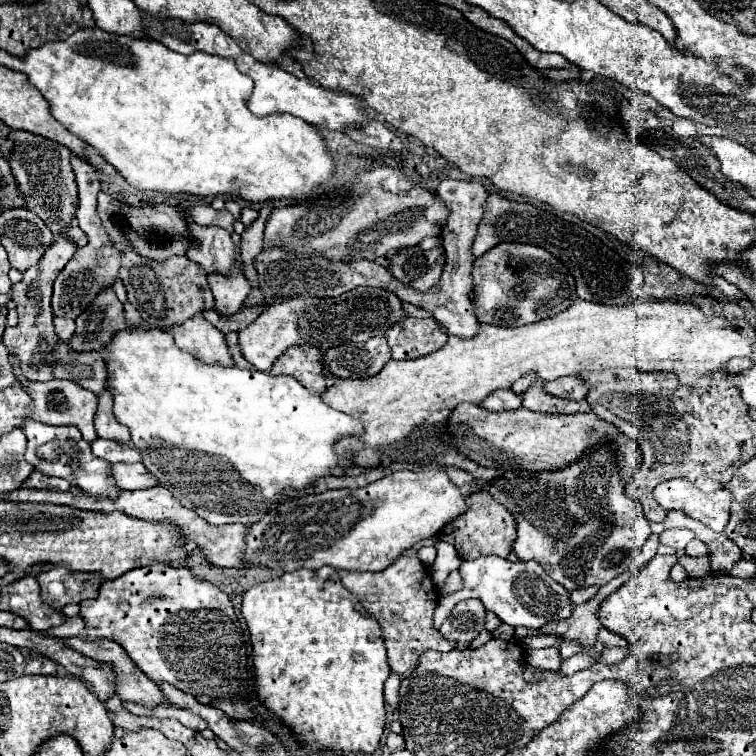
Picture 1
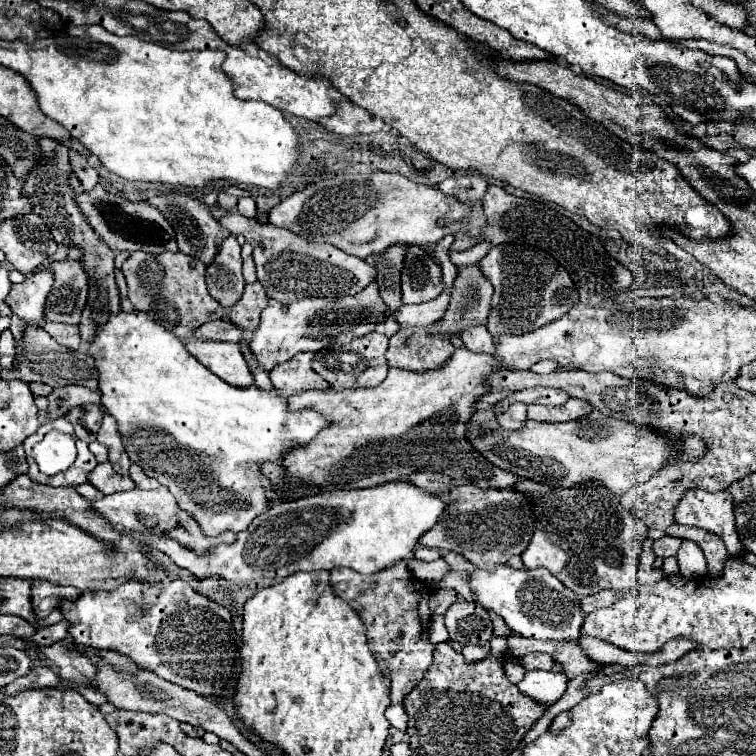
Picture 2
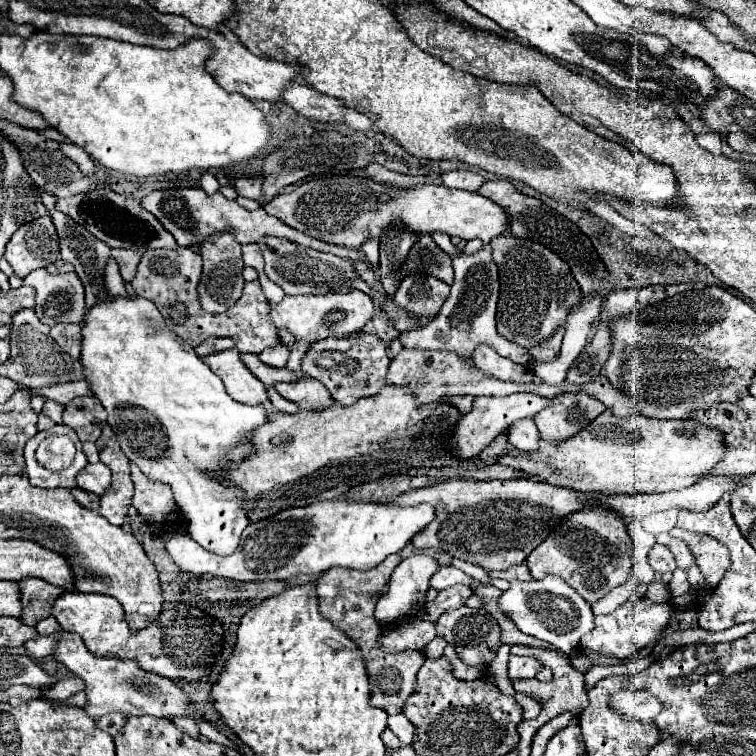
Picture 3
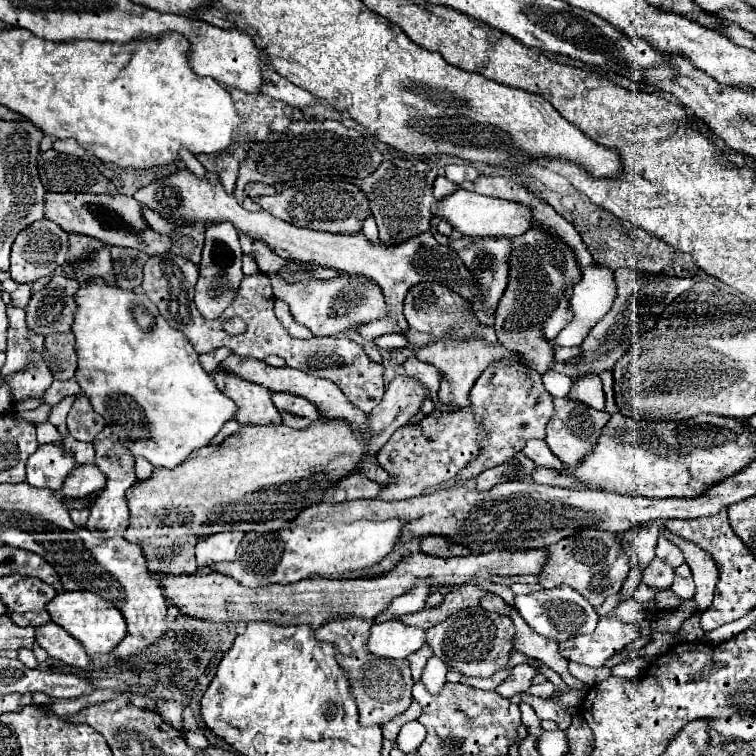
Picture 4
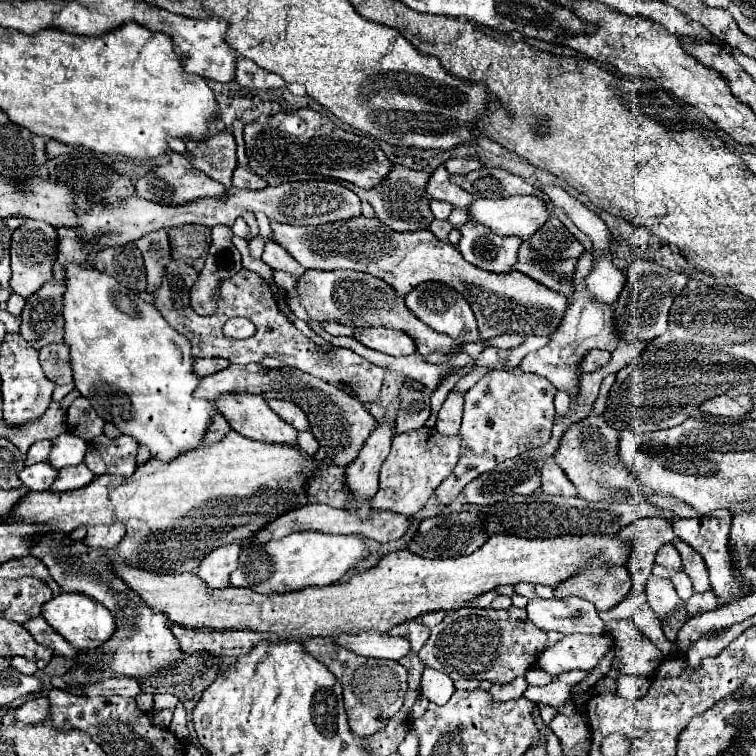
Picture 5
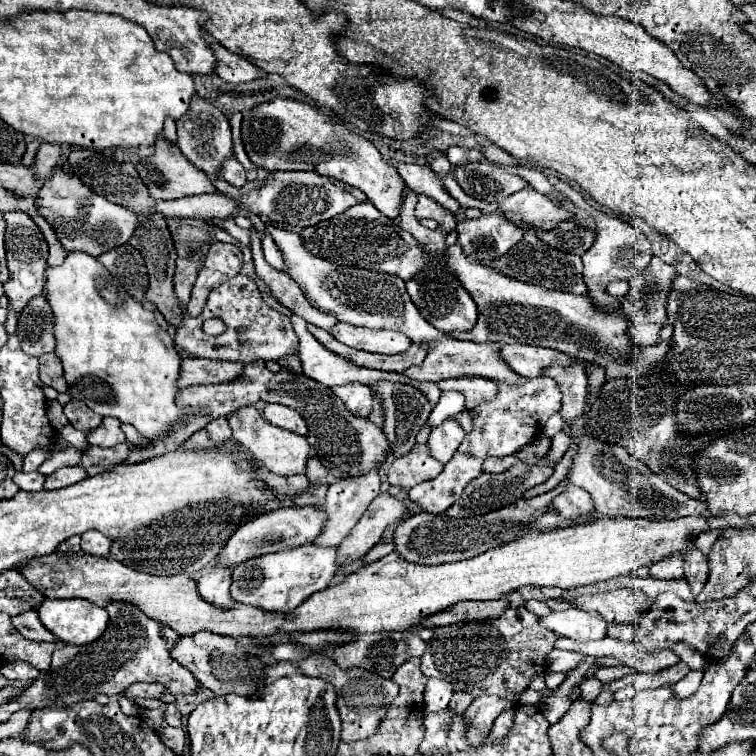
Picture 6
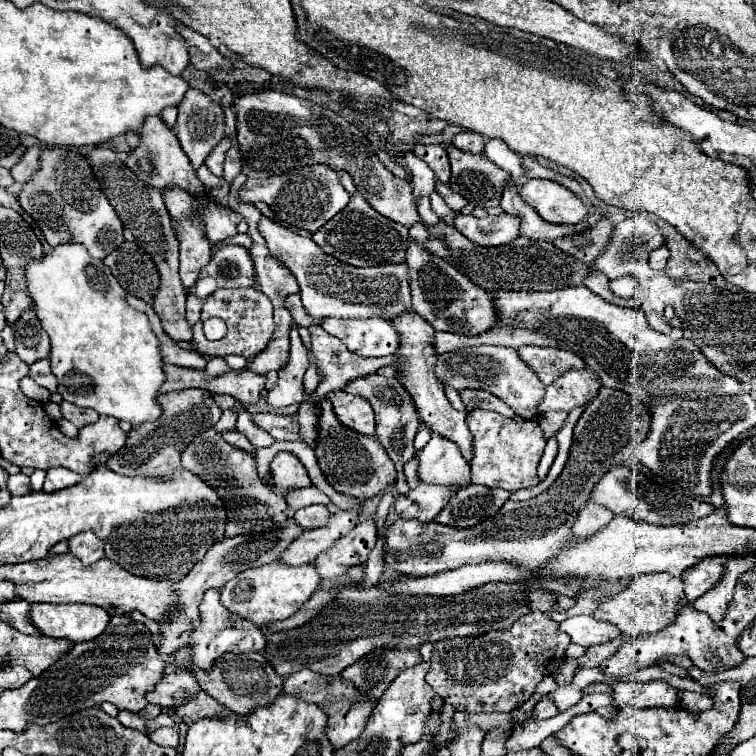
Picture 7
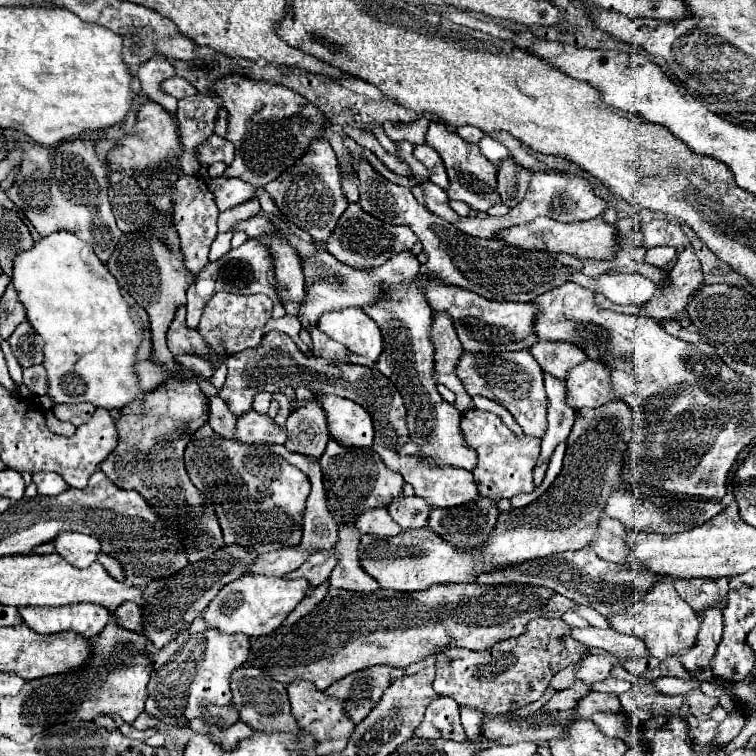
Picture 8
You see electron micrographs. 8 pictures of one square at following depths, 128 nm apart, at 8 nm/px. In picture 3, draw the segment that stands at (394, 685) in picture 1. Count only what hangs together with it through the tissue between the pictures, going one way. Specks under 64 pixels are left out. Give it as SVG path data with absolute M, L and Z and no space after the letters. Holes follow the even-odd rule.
M394 714L394 716L390 716L388 718L388 728L400 738L400 742L402 744L412 744L412 740L414 740L414 734L416 734L416 726L408 720L408 718L404 718L404 714Z

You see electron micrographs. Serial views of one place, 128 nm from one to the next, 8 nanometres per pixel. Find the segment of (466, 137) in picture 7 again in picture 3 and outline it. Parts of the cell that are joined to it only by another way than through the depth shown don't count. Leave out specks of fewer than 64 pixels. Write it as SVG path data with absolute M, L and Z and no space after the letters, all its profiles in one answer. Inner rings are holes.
M450 170L442 174L442 184L448 188L476 192L484 184L484 178L482 174L472 172L472 170Z

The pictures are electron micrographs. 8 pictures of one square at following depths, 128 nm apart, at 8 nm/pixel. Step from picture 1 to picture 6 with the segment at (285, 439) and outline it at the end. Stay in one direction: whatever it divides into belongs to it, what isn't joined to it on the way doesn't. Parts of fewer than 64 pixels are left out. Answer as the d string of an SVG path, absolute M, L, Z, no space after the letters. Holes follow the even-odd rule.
M70 252L60 266L48 266L44 276L44 296L54 314L54 354L64 366L68 394L74 400L84 402L100 416L114 416L120 422L132 424L144 438L168 434L174 428L174 422L182 416L182 410L174 402L178 392L176 378L180 374L182 358L176 354L168 332L158 326L154 314L144 310L90 254ZM208 564L202 572L202 578L198 580L198 594L202 600L228 610L234 606L230 598L230 582L232 582L232 572L230 570L220 570L216 564Z

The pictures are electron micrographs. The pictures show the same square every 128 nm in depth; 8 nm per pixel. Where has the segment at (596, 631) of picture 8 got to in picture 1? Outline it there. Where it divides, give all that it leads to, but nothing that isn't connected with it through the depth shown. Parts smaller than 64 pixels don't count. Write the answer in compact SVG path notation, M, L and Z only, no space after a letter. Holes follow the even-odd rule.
M480 556L462 562L460 574L464 580L464 598L478 598L486 610L492 610L504 624L542 628L550 620L566 620L572 614L570 594L564 586L554 582L546 570L536 562L510 562L500 556Z

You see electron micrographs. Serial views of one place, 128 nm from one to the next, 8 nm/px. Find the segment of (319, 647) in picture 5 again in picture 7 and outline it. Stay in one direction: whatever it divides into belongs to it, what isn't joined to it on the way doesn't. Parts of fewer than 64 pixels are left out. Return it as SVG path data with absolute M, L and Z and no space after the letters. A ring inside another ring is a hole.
M300 670L284 680L284 690L308 704L316 704L328 716L326 736L334 750L340 750L352 740L356 740L362 734L374 710L374 702L364 702L364 698L360 698L360 692L352 686L352 682L344 682L340 676L324 678L322 674L312 674L312 670Z

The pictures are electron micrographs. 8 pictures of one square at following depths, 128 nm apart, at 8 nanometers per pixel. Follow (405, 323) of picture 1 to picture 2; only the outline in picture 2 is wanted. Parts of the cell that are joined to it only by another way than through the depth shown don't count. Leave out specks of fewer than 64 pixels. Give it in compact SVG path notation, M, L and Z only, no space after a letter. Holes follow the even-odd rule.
M402 326L390 338L386 360L390 368L426 372L444 366L452 358L454 350L452 342L428 336L422 326Z

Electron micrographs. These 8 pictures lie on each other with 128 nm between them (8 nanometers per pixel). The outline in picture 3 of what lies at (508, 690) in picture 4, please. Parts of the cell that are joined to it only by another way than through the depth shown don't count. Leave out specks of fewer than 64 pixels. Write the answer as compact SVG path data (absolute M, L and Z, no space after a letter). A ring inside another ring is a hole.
M510 656L510 664L508 664L508 678L510 678L510 682L534 678L540 670L542 670L542 666L540 666L540 662L536 662L536 658Z

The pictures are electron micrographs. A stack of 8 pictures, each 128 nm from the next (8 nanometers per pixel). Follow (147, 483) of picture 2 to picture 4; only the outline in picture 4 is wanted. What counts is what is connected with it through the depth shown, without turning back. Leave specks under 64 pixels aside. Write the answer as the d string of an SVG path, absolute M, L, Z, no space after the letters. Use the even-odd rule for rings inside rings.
M136 458L136 478L142 482L150 478L150 474L152 474L152 464L146 458Z

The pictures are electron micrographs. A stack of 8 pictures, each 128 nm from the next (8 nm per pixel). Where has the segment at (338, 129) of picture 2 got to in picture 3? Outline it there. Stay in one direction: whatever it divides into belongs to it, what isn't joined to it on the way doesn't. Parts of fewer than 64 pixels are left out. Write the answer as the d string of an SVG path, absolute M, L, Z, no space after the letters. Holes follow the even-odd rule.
M300 82L288 84L282 92L282 100L306 118L314 118L314 120L322 120L330 124L344 122L342 118L342 110L346 110L344 104L336 98L318 94L306 84L300 84Z

